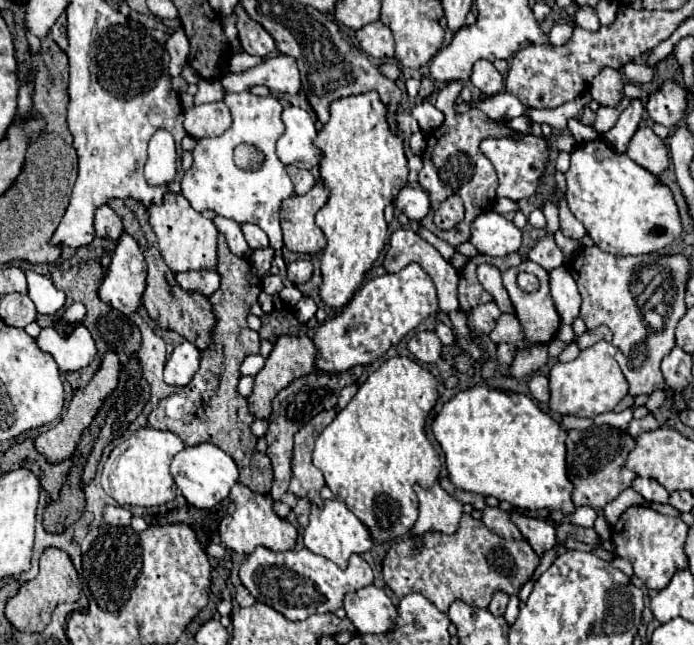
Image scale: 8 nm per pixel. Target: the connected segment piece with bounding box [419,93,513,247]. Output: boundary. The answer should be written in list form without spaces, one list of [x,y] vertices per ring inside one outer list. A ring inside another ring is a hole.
[[[439,93],[437,95],[437,101],[435,101],[435,107],[445,115],[445,121],[439,129],[435,129],[431,135],[429,135],[429,141],[427,141],[427,147],[421,155],[423,159],[423,169],[419,173],[419,185],[429,193],[429,199],[431,199],[431,211],[429,215],[421,221],[421,225],[425,229],[429,229],[431,233],[435,233],[439,239],[447,241],[449,245],[453,247],[459,247],[461,243],[469,241],[471,233],[469,233],[469,227],[473,223],[473,219],[487,211],[493,201],[495,201],[495,189],[497,189],[497,173],[491,165],[491,161],[479,151],[479,141],[485,139],[485,137],[501,137],[501,135],[507,135],[507,133],[513,133],[511,129],[507,127],[499,127],[495,121],[491,121],[485,113],[481,111],[467,111],[467,113],[457,113],[455,111],[455,103],[451,103],[451,99],[443,99],[443,95]],[[449,195],[461,195],[463,203],[465,203],[465,219],[455,227],[455,229],[449,229],[449,231],[441,231],[435,227],[433,223],[433,215],[439,207],[441,201],[445,201]]]

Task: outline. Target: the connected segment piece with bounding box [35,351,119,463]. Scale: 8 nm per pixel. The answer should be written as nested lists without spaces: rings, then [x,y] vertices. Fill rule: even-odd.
[[[109,351],[105,357],[103,357],[103,363],[101,363],[101,369],[95,373],[95,377],[91,379],[91,383],[85,387],[85,389],[79,389],[75,391],[71,403],[69,403],[69,409],[67,409],[67,415],[63,417],[63,421],[59,425],[55,425],[53,429],[41,433],[37,439],[35,439],[35,449],[45,455],[45,459],[49,463],[59,463],[63,459],[69,459],[83,435],[83,431],[91,425],[93,417],[97,415],[99,407],[103,405],[103,401],[113,393],[113,389],[117,387],[117,381],[119,381],[119,359],[113,351]]]

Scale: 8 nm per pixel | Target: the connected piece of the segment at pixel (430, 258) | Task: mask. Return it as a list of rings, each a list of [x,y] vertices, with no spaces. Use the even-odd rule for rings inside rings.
[[[399,229],[391,235],[391,241],[389,241],[389,251],[385,255],[385,269],[389,273],[395,273],[399,269],[403,269],[405,265],[417,261],[433,279],[435,287],[437,287],[437,299],[439,299],[439,309],[443,313],[453,313],[453,311],[459,311],[459,299],[457,299],[457,285],[459,285],[459,273],[457,269],[453,269],[441,255],[439,251],[429,245],[425,239],[421,239],[417,233],[413,233],[411,229]]]

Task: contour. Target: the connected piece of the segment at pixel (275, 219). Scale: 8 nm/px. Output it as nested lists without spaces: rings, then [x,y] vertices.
[[[249,91],[225,95],[231,109],[233,125],[219,137],[203,137],[193,149],[193,165],[181,179],[181,195],[195,211],[211,209],[217,215],[229,217],[237,223],[259,225],[275,249],[283,247],[279,209],[281,201],[293,195],[293,183],[285,165],[275,153],[275,143],[283,135],[281,103],[277,97],[257,97]]]

